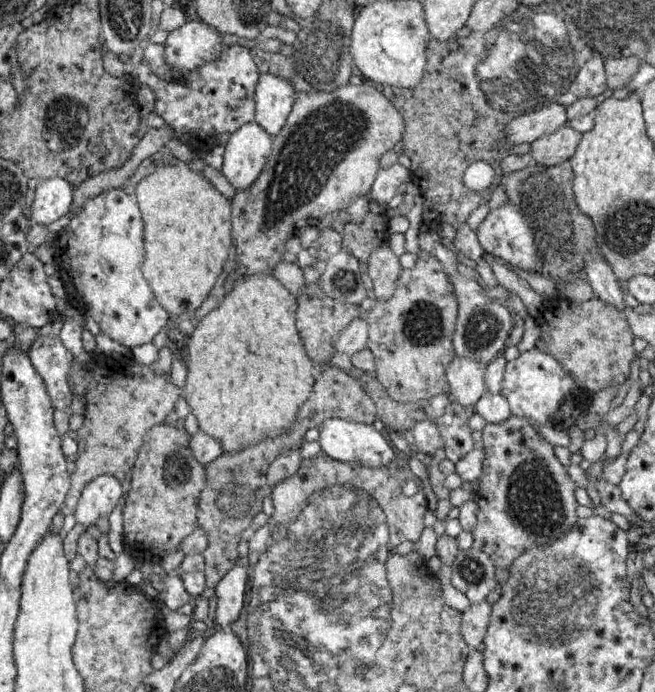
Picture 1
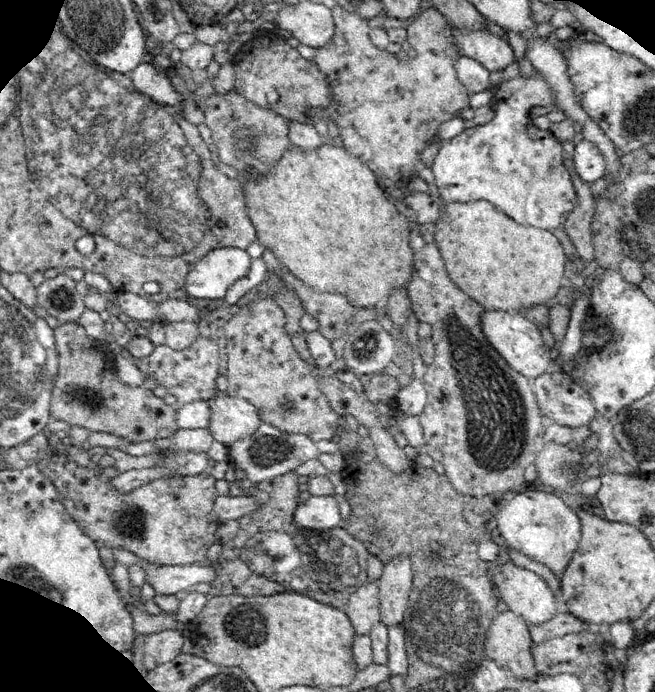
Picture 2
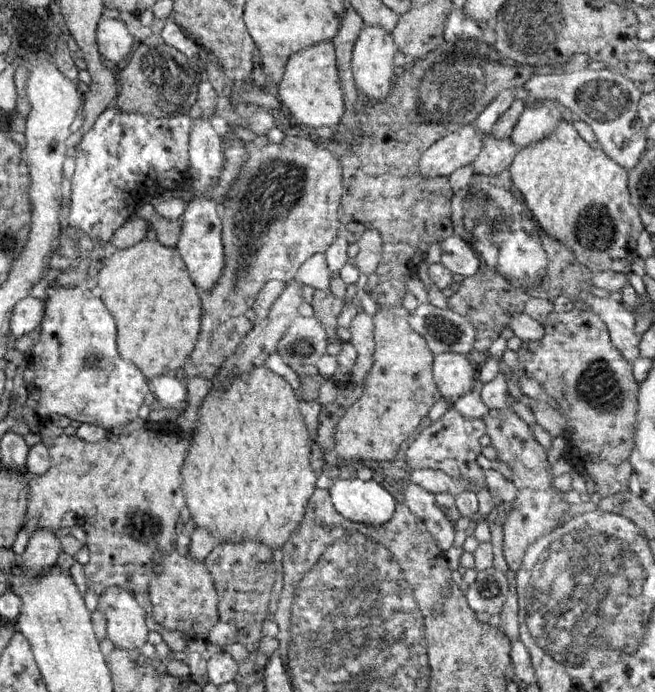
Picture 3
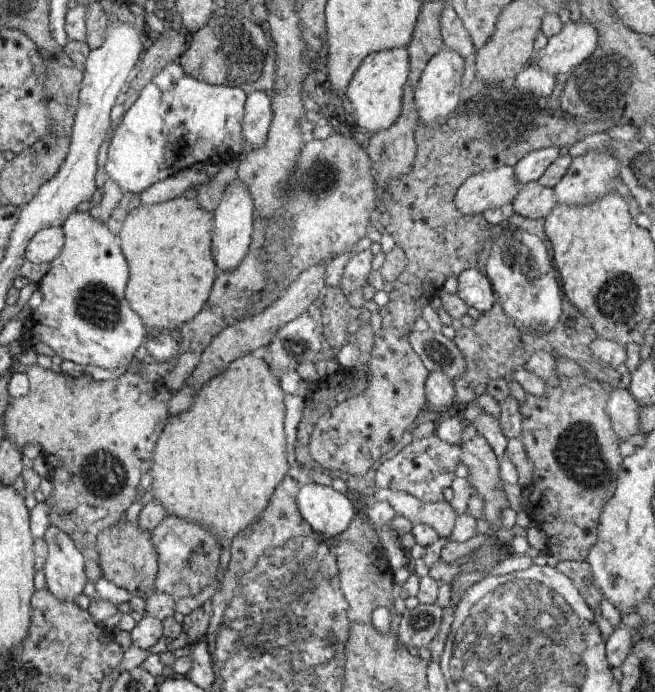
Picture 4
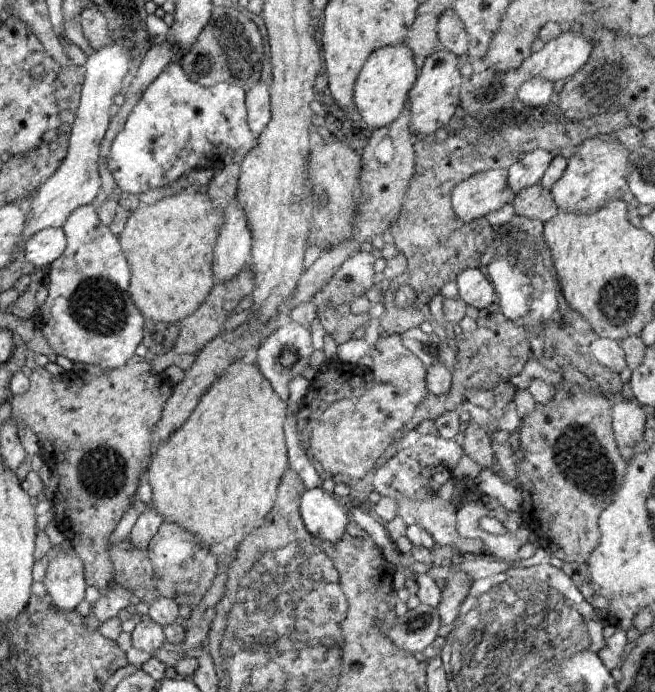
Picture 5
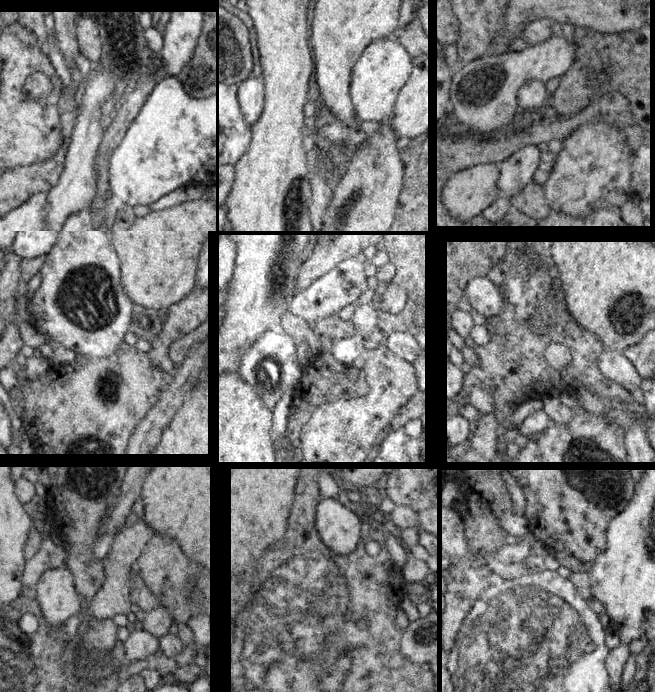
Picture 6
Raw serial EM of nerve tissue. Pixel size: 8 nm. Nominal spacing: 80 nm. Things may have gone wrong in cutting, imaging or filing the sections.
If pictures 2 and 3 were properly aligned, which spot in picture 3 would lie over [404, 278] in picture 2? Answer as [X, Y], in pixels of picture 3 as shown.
[233, 362]

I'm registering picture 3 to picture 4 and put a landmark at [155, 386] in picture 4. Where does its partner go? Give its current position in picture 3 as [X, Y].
[170, 426]

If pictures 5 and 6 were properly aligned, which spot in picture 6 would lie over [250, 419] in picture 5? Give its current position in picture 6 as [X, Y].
[238, 423]

